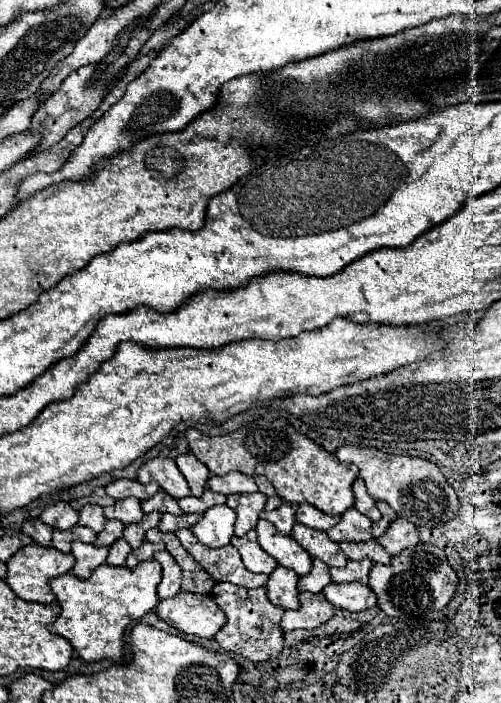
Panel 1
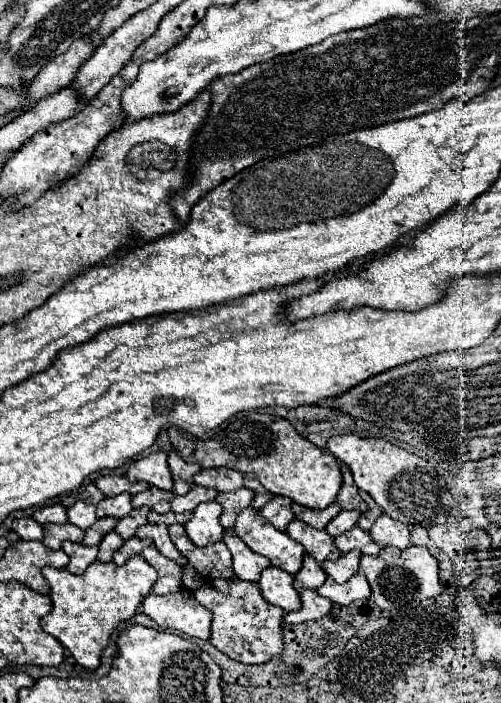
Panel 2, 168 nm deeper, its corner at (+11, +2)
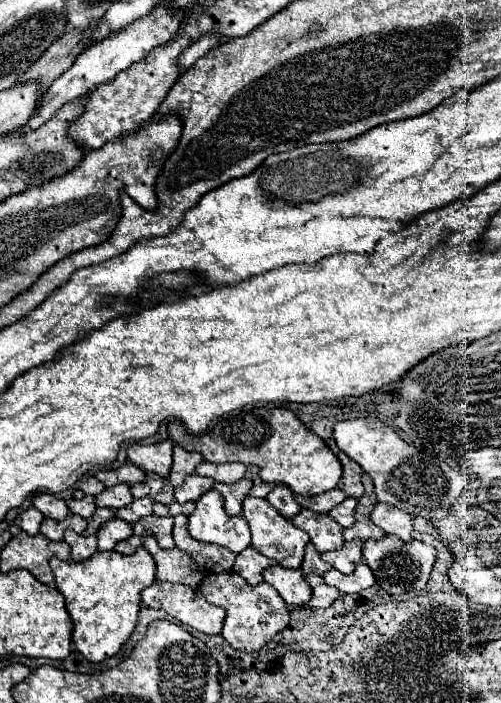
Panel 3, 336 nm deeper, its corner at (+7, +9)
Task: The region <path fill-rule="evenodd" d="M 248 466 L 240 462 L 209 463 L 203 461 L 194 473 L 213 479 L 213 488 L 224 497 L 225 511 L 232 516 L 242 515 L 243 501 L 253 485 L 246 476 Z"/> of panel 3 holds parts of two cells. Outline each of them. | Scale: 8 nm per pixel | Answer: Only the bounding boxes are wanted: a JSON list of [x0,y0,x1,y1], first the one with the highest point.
[[194,461,248,484],[213,476,252,516]]

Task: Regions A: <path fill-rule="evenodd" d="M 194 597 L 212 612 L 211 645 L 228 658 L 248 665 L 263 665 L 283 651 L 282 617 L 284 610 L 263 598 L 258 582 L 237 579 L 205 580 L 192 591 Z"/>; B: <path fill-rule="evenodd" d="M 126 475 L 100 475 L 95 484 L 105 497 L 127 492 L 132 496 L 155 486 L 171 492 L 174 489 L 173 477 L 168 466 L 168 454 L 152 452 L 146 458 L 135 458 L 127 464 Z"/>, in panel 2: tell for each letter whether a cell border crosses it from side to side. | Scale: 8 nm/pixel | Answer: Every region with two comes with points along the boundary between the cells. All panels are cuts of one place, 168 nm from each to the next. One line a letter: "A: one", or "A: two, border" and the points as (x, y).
A: one
B: two, border (126, 475), (131, 481), (143, 480), (150, 485)

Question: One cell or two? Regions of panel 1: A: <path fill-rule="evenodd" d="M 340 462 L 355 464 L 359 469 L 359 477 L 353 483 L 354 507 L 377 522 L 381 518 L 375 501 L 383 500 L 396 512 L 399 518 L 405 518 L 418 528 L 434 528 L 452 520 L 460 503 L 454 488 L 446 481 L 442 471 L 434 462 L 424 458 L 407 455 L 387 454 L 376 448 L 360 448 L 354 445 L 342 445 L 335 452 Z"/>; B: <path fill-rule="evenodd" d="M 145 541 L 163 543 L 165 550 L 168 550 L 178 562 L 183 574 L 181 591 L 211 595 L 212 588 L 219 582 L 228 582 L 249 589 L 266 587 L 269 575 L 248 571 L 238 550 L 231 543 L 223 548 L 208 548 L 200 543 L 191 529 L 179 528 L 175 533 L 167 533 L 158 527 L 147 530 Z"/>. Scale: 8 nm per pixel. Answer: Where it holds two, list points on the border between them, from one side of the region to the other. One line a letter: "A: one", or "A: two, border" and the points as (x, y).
A: two, border (359, 477), (363, 480), (367, 493), (375, 500)
B: two, border (175, 532), (181, 545), (217, 582)

